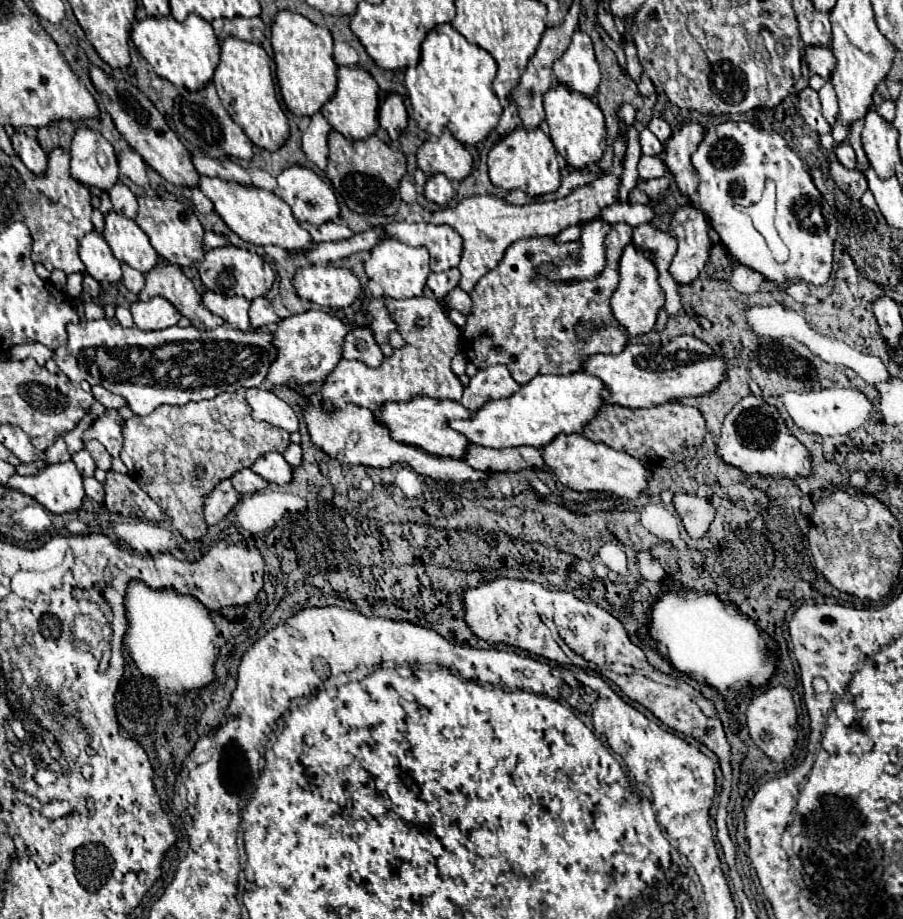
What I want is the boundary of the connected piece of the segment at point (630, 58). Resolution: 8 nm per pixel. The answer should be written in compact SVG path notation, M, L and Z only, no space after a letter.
M624 41L624 53L626 53L626 61L628 61L626 73L628 73L628 77L632 77L634 83L638 83L640 77L642 77L642 65L640 65L640 61L638 61L636 47L634 47L632 43L626 43L626 41Z

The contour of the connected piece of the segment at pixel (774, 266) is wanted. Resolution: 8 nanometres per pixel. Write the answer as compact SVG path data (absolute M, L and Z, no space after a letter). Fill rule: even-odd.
M722 123L716 129L708 129L698 151L692 155L692 165L700 177L700 209L706 211L714 231L720 235L726 251L738 263L752 267L766 275L768 281L792 281L802 279L810 285L824 285L832 271L832 247L836 239L836 217L832 207L816 189L802 159L792 151L782 135L776 131L764 131L750 123ZM766 181L776 185L776 227L790 249L786 263L776 263L770 255L738 255L738 221L740 211L736 205L748 205L752 201L750 191L766 187Z

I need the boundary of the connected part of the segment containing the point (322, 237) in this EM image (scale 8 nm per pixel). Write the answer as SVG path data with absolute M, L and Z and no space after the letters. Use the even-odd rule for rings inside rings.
M302 221L300 227L306 229L310 233L312 241L316 241L316 243L320 243L320 241L342 241L342 239L348 239L352 235L352 231L344 223L334 223L334 221L326 221L320 225L312 225L312 223Z

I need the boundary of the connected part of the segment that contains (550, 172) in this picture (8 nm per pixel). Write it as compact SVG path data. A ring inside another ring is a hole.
M516 127L512 133L504 135L488 155L488 173L490 181L496 187L502 187L506 191L522 189L530 197L554 193L560 187L560 167L556 159L556 149L542 129L528 131L524 127Z

